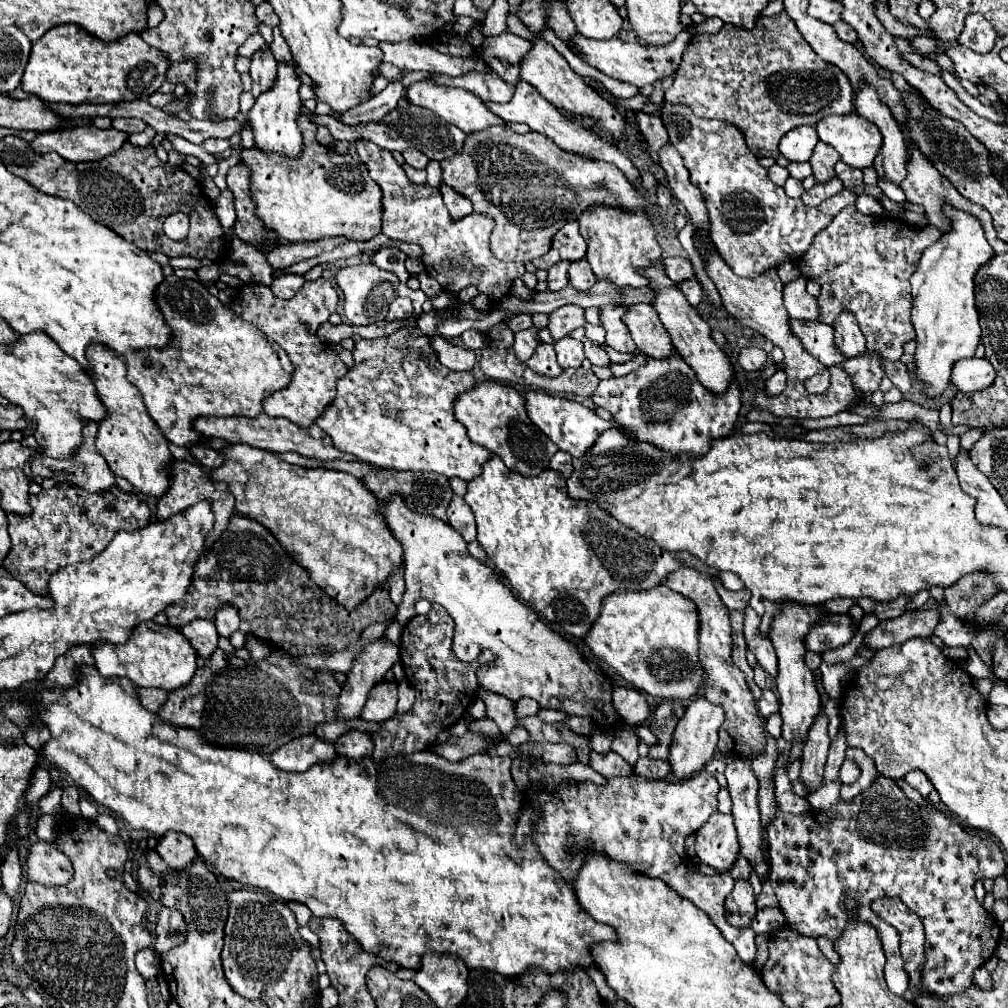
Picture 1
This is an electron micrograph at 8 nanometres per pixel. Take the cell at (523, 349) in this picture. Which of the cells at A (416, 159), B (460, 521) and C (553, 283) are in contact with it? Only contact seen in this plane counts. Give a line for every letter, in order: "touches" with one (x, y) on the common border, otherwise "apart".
A: apart
B: apart
C: apart

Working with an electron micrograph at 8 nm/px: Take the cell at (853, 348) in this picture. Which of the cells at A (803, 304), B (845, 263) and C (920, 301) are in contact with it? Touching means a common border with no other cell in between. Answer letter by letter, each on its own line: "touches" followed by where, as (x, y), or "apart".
A: apart
B: touches (856, 323)
C: apart

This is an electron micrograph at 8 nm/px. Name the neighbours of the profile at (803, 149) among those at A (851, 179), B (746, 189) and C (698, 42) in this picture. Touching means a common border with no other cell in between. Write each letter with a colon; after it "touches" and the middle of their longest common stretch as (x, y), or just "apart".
A: apart
B: apart
C: touches (788, 131)

